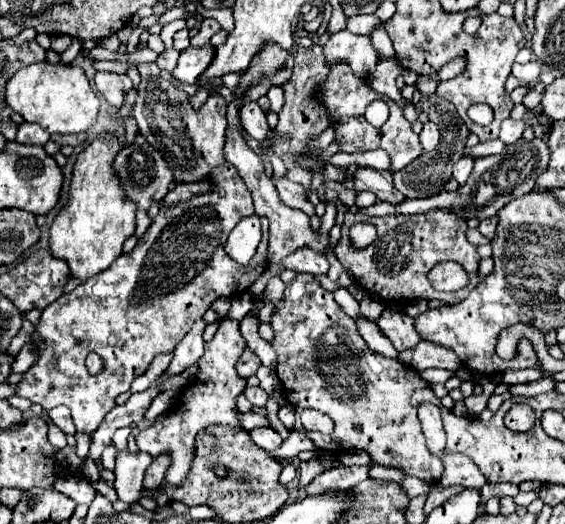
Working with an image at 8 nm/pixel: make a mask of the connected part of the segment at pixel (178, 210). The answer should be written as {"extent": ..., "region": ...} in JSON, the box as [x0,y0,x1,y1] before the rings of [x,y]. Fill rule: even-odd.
{"extent":[16,163,268,435],"region":[[[224,163],[224,165],[216,167],[216,169],[210,173],[210,185],[212,185],[212,187],[210,187],[208,193],[196,195],[196,197],[192,197],[192,199],[188,199],[188,201],[178,201],[176,205],[162,207],[160,213],[152,219],[152,225],[148,227],[148,231],[144,233],[144,237],[142,237],[142,239],[136,243],[136,247],[132,249],[132,253],[118,257],[118,259],[110,265],[110,269],[104,269],[102,273],[98,273],[98,275],[86,279],[86,281],[84,281],[80,287],[76,287],[72,293],[62,295],[58,301],[54,301],[54,305],[48,305],[48,309],[42,311],[40,325],[36,325],[36,333],[34,333],[34,339],[32,339],[32,345],[34,345],[34,349],[38,351],[38,357],[40,357],[40,359],[30,367],[28,373],[24,373],[24,379],[16,385],[16,387],[18,387],[18,393],[16,393],[18,397],[30,399],[32,403],[42,405],[44,411],[50,411],[50,409],[54,409],[56,405],[66,405],[66,407],[72,411],[72,419],[74,419],[74,425],[76,425],[76,433],[92,435],[92,433],[98,429],[98,425],[102,423],[102,417],[106,417],[106,413],[116,405],[114,399],[130,389],[132,381],[148,369],[148,365],[152,363],[152,359],[154,359],[158,353],[170,353],[170,351],[174,351],[176,345],[184,339],[184,335],[192,329],[194,321],[198,321],[200,317],[204,317],[204,313],[212,307],[212,303],[214,303],[216,299],[220,299],[220,297],[232,297],[234,293],[246,291],[246,289],[266,271],[266,267],[268,267],[268,253],[266,253],[266,249],[268,249],[268,221],[266,221],[266,217],[260,217],[260,221],[262,221],[262,241],[260,241],[260,245],[258,245],[256,255],[250,259],[250,265],[246,265],[246,267],[238,265],[238,263],[232,261],[232,259],[226,255],[226,251],[224,251],[224,245],[226,245],[226,239],[228,239],[230,231],[240,223],[240,219],[254,215],[254,203],[252,203],[250,191],[248,191],[246,183],[242,181],[242,177],[238,175],[236,167],[230,165],[230,163]],[[88,351],[90,351],[90,353],[94,351],[94,353],[98,353],[98,355],[104,359],[104,369],[102,369],[98,375],[90,375],[88,369],[86,369],[86,365],[84,365],[84,361],[86,361],[86,357],[88,357]]]}

